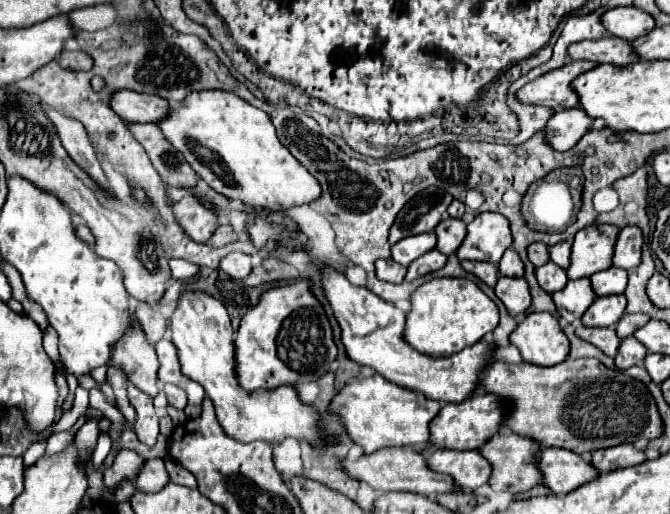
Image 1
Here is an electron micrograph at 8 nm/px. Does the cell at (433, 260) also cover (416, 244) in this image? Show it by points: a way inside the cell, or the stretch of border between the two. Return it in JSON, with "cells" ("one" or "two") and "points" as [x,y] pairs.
{"cells":"two","points":[[408,266],[413,261],[415,261],[415,259],[421,257],[421,255],[424,255],[425,253],[428,253],[429,251],[435,249]]}

